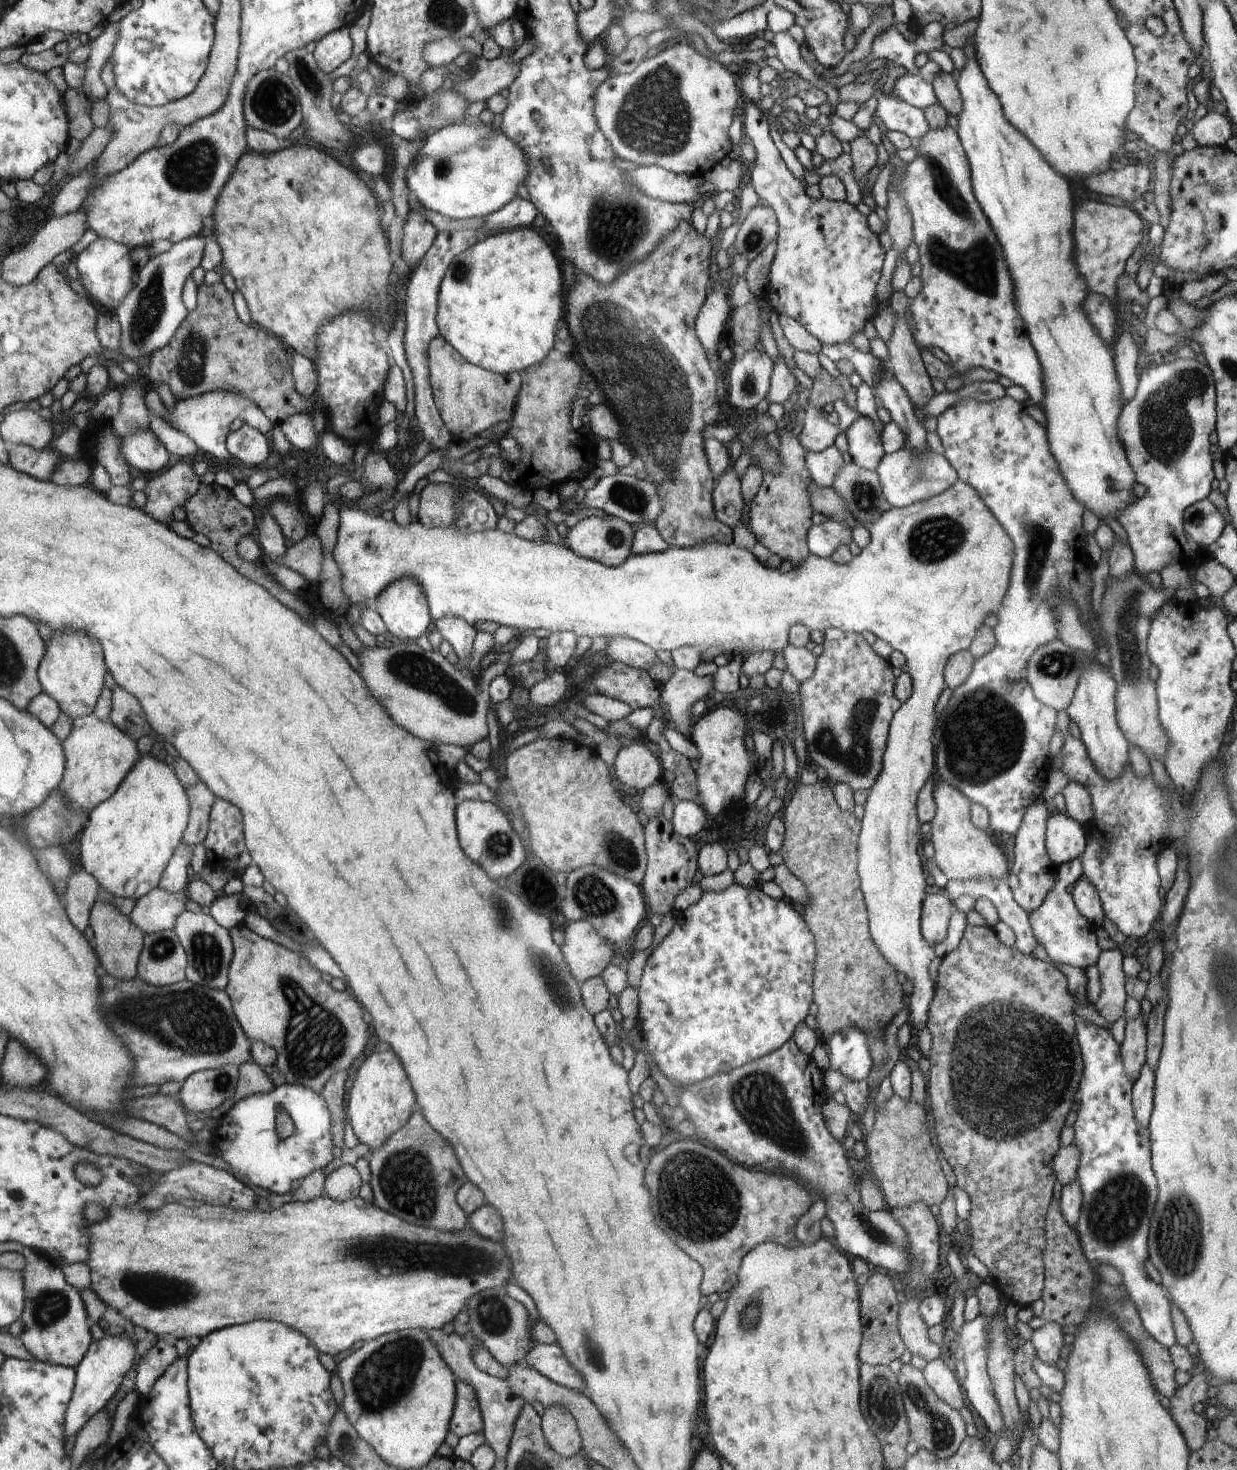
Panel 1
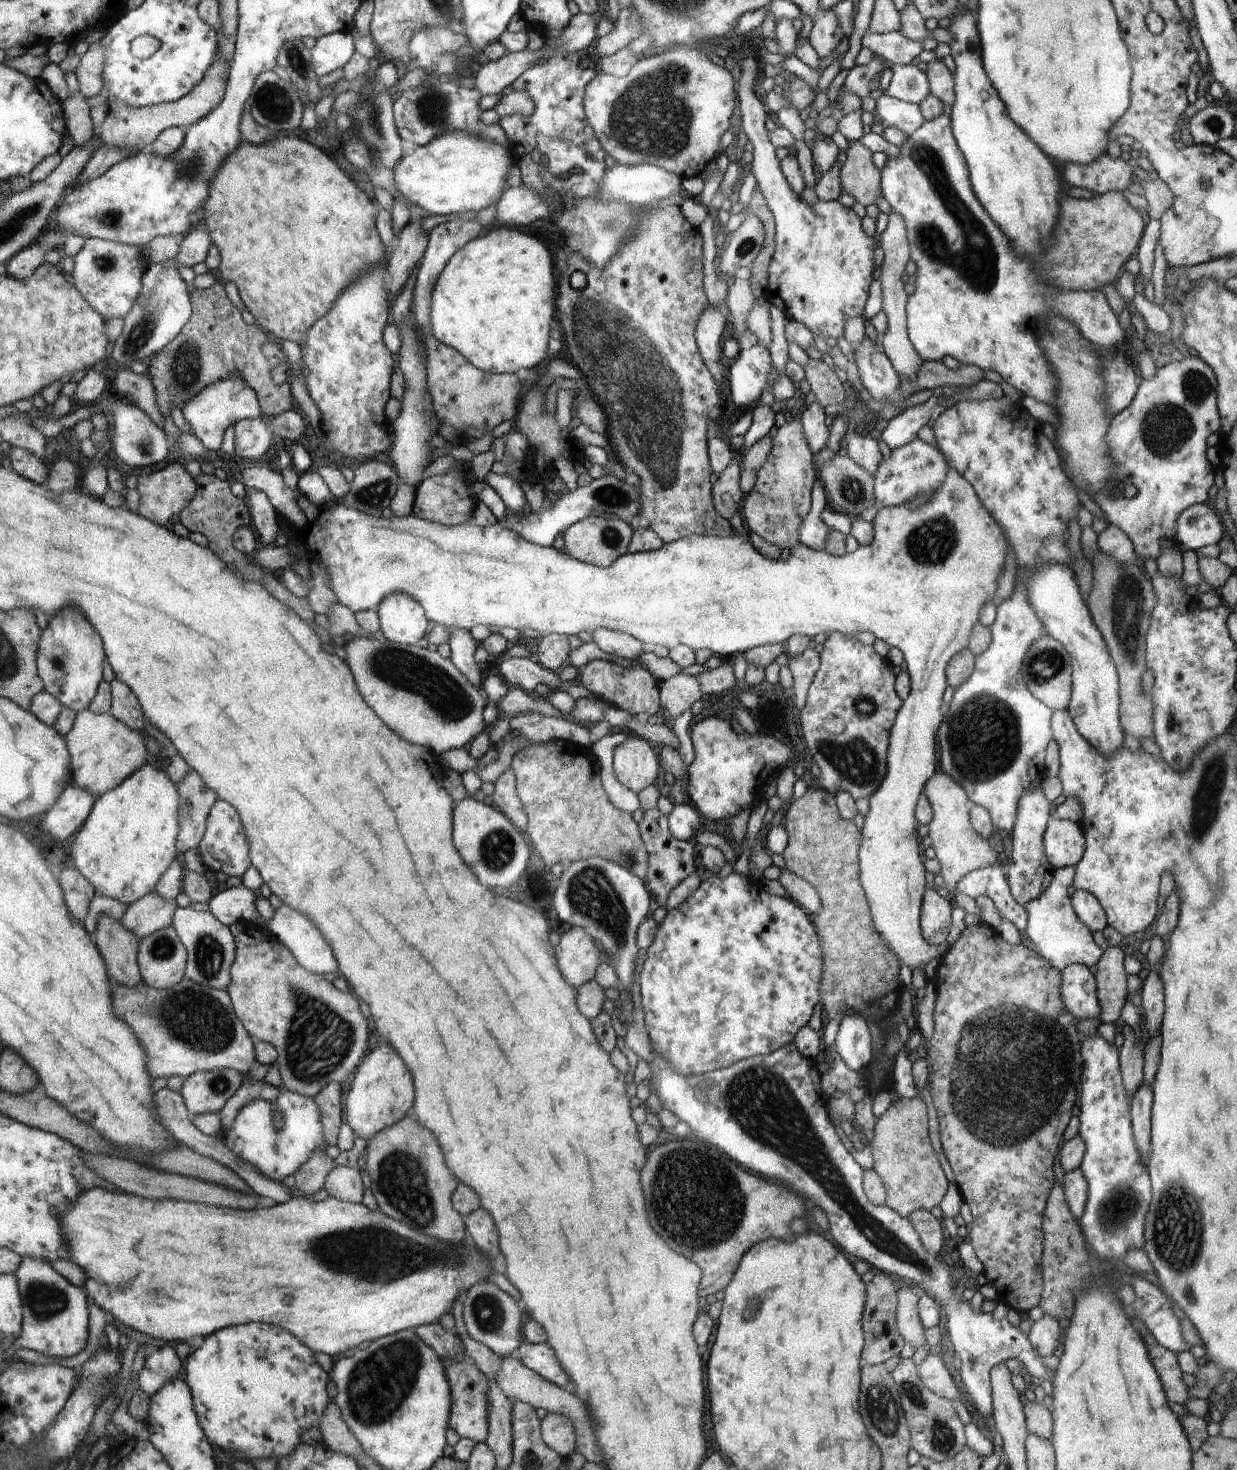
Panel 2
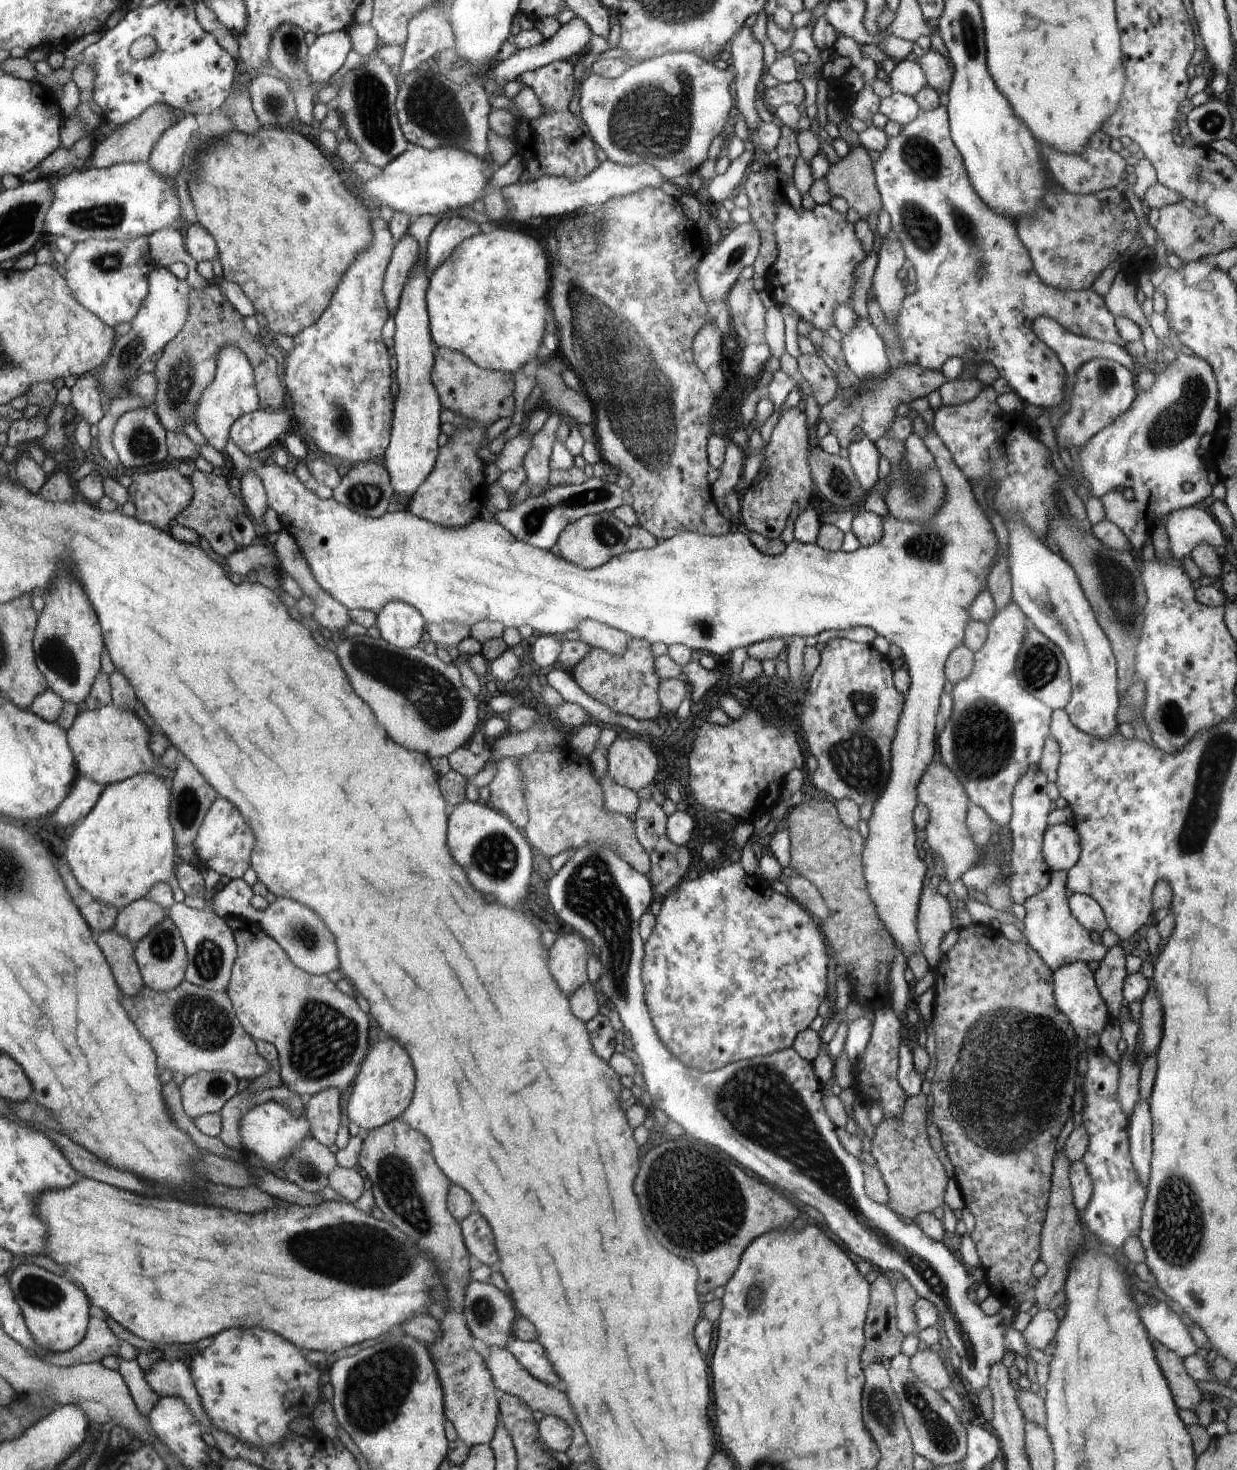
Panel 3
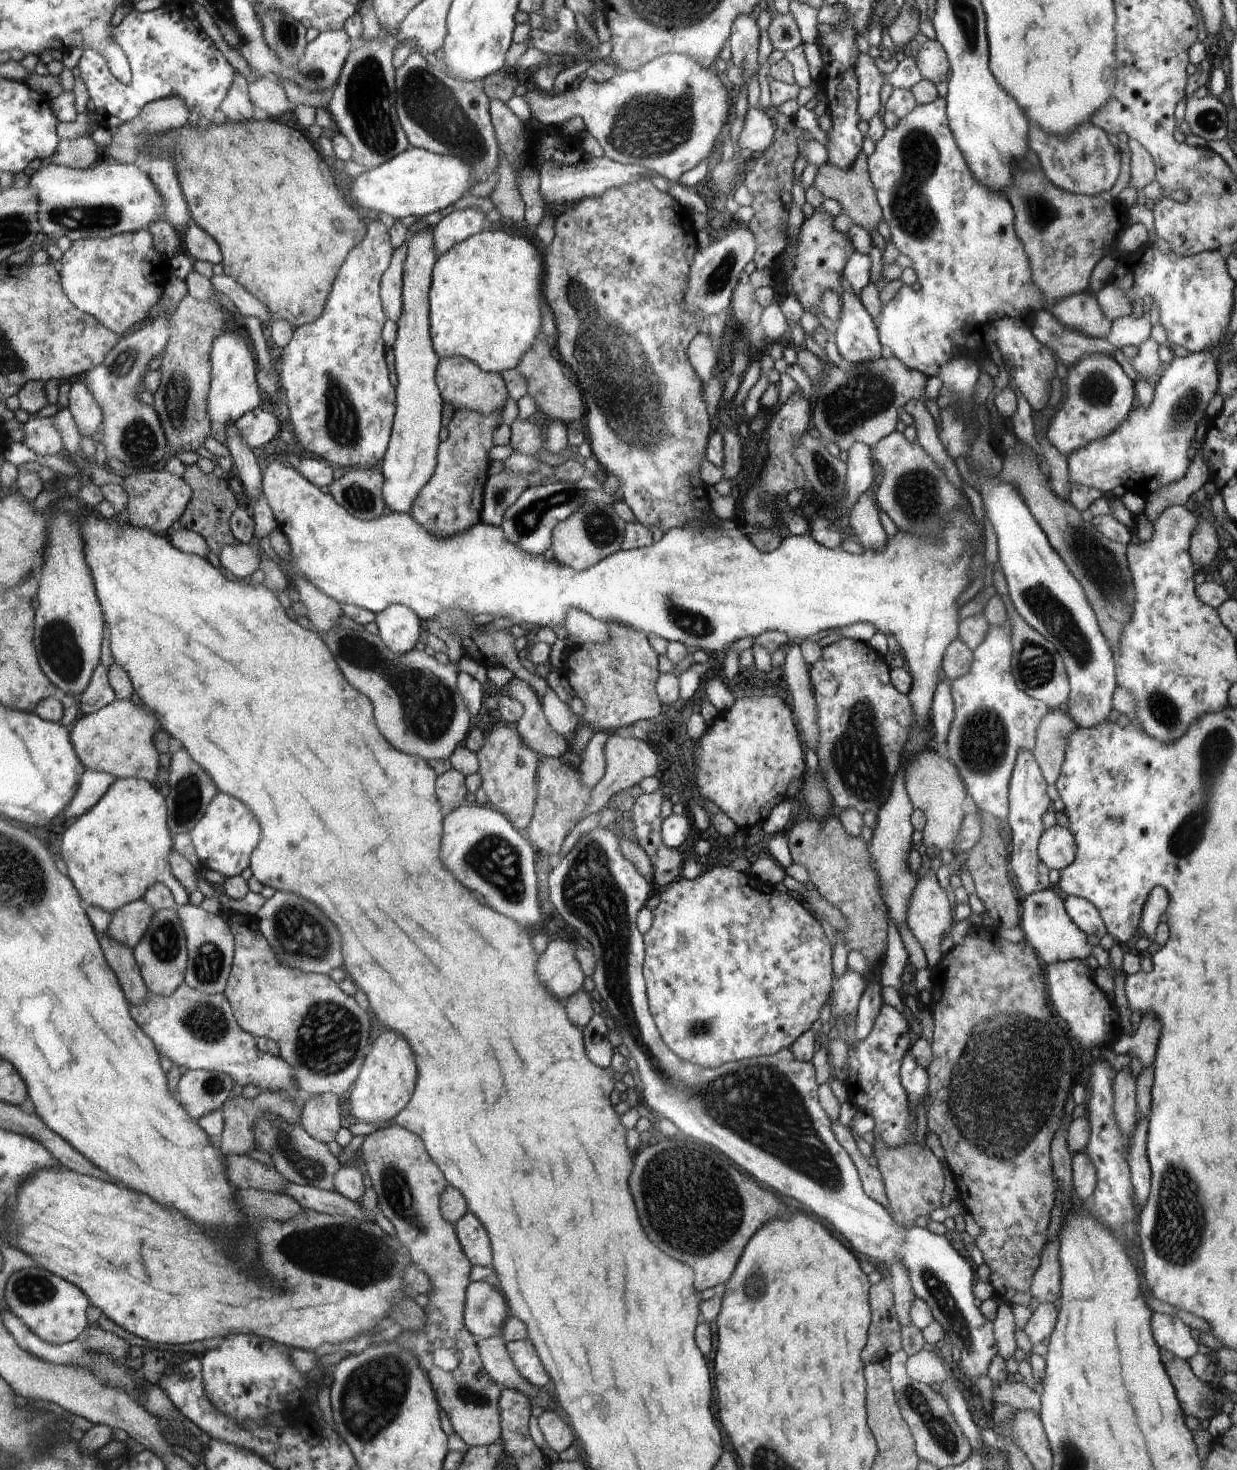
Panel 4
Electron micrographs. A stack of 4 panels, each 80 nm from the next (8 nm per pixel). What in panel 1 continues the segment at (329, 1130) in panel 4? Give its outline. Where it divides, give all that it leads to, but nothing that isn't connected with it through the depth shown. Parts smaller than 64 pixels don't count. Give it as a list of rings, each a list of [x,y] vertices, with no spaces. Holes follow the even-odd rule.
[[[346,1071],[335,1072],[323,1086],[321,1095],[331,1114],[331,1137],[335,1146],[344,1149],[344,1094],[346,1092]]]

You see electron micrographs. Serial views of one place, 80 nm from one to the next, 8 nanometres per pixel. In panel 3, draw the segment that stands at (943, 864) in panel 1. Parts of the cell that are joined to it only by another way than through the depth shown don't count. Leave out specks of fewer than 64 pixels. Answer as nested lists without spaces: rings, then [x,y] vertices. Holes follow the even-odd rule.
[[[938,758],[929,764],[916,787],[919,803],[928,807],[930,818],[926,825],[927,842],[940,860],[941,878],[948,880],[950,889],[961,876],[980,864],[983,848],[974,842],[968,830],[966,819],[969,798],[957,776]]]

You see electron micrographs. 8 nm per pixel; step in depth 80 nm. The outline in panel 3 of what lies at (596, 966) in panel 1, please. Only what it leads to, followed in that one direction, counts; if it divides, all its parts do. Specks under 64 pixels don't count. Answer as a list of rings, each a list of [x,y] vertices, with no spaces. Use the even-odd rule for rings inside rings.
[[[579,933],[557,936],[549,948],[547,963],[551,975],[565,995],[570,996],[589,981],[587,962],[590,954],[586,941]]]

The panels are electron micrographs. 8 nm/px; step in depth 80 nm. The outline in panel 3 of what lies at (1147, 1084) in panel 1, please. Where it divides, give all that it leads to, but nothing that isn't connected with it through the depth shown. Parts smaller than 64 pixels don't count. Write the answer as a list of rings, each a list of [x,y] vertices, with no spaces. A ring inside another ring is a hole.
[[[1140,1098],[1136,1101],[1133,1111],[1129,1116],[1129,1151],[1131,1161],[1135,1171],[1137,1172],[1139,1183],[1142,1183],[1146,1188],[1149,1183],[1149,1176],[1151,1171],[1151,1152],[1152,1152],[1152,1121],[1149,1107],[1149,1100]]]

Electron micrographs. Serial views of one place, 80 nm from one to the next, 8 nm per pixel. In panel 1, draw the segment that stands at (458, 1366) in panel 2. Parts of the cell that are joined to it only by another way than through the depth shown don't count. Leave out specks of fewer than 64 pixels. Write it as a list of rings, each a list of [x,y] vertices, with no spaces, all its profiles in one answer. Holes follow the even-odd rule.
[[[462,1381],[455,1382],[455,1405],[449,1431],[462,1437],[483,1432],[483,1418],[475,1392]]]

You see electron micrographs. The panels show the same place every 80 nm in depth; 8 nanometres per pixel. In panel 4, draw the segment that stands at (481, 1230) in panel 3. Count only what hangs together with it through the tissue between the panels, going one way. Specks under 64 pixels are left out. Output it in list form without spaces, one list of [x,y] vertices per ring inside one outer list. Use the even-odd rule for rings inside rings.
[[[465,1214],[453,1225],[462,1250],[471,1264],[492,1266],[492,1248],[482,1222],[474,1214]]]

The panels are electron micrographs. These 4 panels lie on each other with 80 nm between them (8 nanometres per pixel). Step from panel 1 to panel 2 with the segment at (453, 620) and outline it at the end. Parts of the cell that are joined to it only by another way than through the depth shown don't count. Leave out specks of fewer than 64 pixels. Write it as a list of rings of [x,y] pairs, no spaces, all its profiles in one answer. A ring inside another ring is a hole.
[[[448,627],[447,631],[449,632],[447,645],[451,648],[450,660],[475,688],[479,689],[480,669],[474,661],[477,640],[472,637],[468,629]]]

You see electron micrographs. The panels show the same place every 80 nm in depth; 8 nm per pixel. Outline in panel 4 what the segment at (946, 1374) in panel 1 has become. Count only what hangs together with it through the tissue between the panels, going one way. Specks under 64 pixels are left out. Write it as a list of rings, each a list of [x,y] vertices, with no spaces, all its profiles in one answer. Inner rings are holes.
[[[925,1349],[907,1358],[906,1372],[915,1381],[934,1388],[950,1380],[939,1354]]]

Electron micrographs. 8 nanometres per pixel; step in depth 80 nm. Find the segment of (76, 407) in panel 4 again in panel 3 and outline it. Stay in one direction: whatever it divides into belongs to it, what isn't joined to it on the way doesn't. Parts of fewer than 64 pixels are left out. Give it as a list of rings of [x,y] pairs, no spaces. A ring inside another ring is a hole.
[[[95,373],[82,375],[70,381],[71,404],[77,414],[91,428],[96,428],[100,419],[105,415],[102,411],[102,389]]]

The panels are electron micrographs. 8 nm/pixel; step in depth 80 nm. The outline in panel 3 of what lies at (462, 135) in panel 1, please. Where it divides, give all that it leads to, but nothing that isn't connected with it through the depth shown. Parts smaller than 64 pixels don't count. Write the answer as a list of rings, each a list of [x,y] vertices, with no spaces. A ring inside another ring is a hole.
[[[449,144],[433,148],[432,151],[416,147],[414,151],[403,152],[387,164],[381,176],[363,182],[363,189],[378,202],[378,206],[388,204],[392,210],[408,216],[436,216],[463,206],[470,207],[476,200],[482,201],[493,175],[488,169],[491,159],[491,156],[481,159],[466,149]]]

